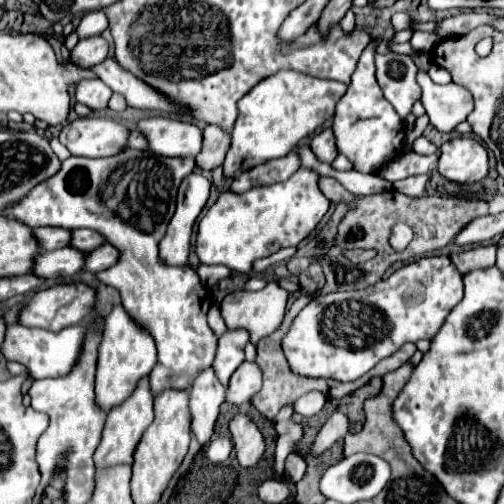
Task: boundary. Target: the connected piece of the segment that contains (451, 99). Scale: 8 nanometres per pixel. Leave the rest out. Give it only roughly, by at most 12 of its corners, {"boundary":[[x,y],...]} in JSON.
{"boundary":[[422,70],[422,104],[430,124],[452,132],[474,110],[460,84],[434,84]]}

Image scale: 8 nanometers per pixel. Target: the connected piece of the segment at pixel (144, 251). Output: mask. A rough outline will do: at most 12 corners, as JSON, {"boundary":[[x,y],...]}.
{"boundary":[[70,156],[2,212],[90,228],[156,342],[154,394],[212,366],[212,304],[158,244],[194,158]]}

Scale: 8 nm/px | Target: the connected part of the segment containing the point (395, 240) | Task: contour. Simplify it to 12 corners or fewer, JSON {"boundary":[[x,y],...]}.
{"boundary":[[406,224],[392,228],[390,244],[404,250],[412,240],[412,230]]}

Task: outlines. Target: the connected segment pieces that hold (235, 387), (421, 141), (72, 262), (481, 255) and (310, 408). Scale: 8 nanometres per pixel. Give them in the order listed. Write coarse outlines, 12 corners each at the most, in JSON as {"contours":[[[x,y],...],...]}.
{"contours":[[[242,362],[230,376],[226,402],[240,406],[262,388],[262,372]],[[426,136],[414,142],[416,154],[434,154],[434,146]],[[76,248],[40,252],[32,274],[64,280],[84,266]],[[496,246],[466,248],[450,258],[460,274],[490,268]],[[308,392],[294,402],[294,412],[310,418],[318,414],[326,398]]]}

